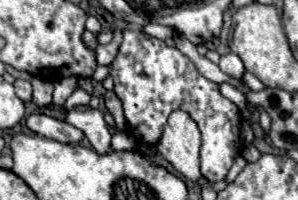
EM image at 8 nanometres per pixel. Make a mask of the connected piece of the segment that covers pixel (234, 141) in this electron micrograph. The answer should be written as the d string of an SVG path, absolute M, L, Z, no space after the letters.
M127 28L123 30L123 46L119 46L119 54L111 64L111 78L115 82L115 94L123 102L129 132L135 140L155 146L169 114L181 108L201 130L201 174L209 182L217 182L227 176L233 160L241 152L237 130L241 114L233 102L221 96L215 82L197 72L187 56L183 56L177 48L167 46L163 40L151 38L137 28Z

